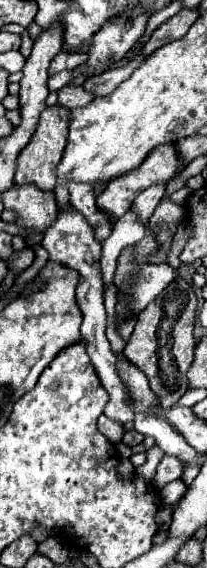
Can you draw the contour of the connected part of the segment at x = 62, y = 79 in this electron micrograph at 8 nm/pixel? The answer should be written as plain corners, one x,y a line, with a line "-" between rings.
64,70
48,78
47,84
50,91
57,92
60,88
70,84
78,77
78,70

